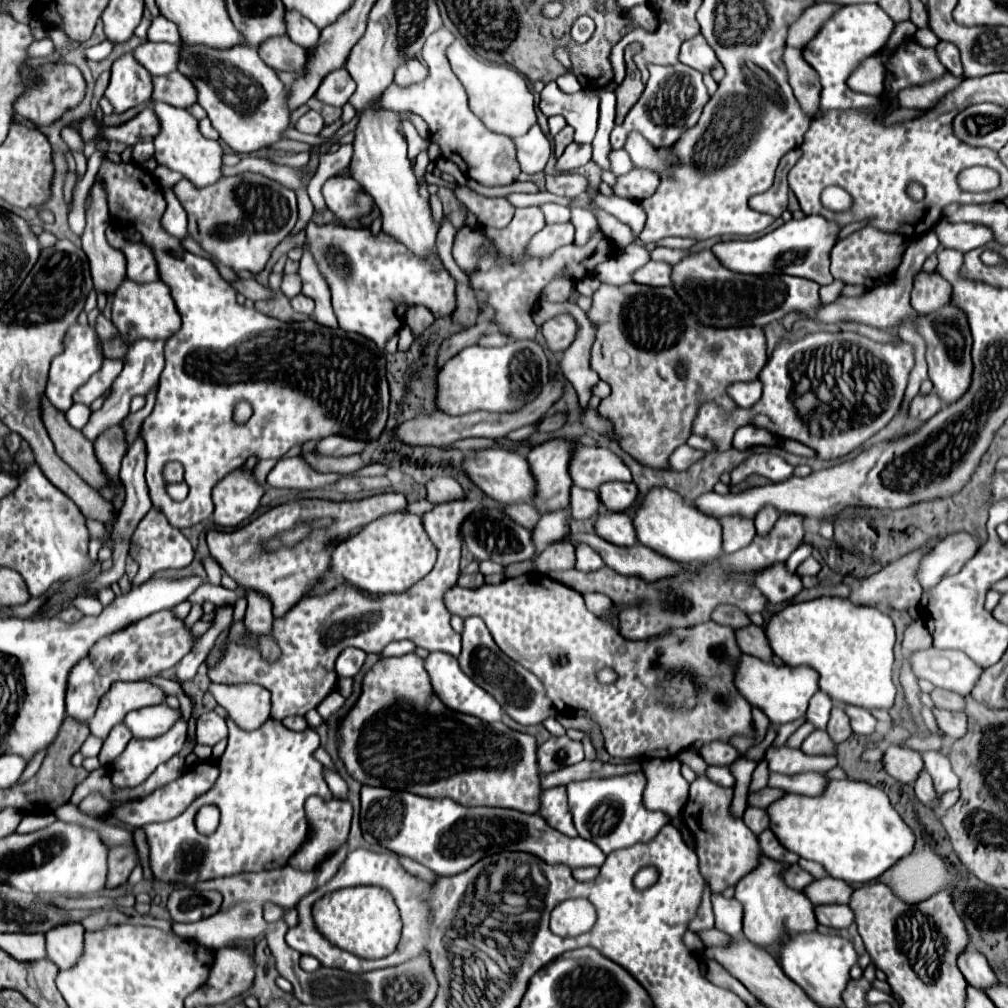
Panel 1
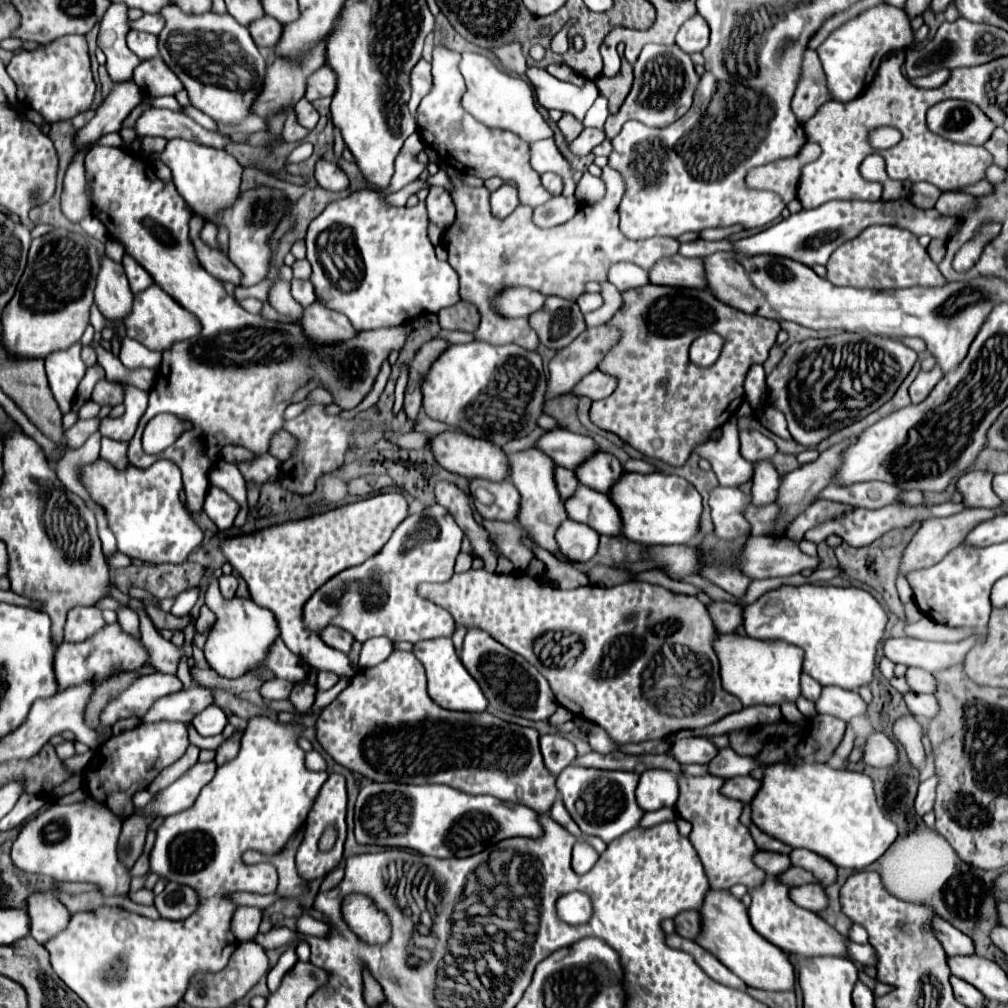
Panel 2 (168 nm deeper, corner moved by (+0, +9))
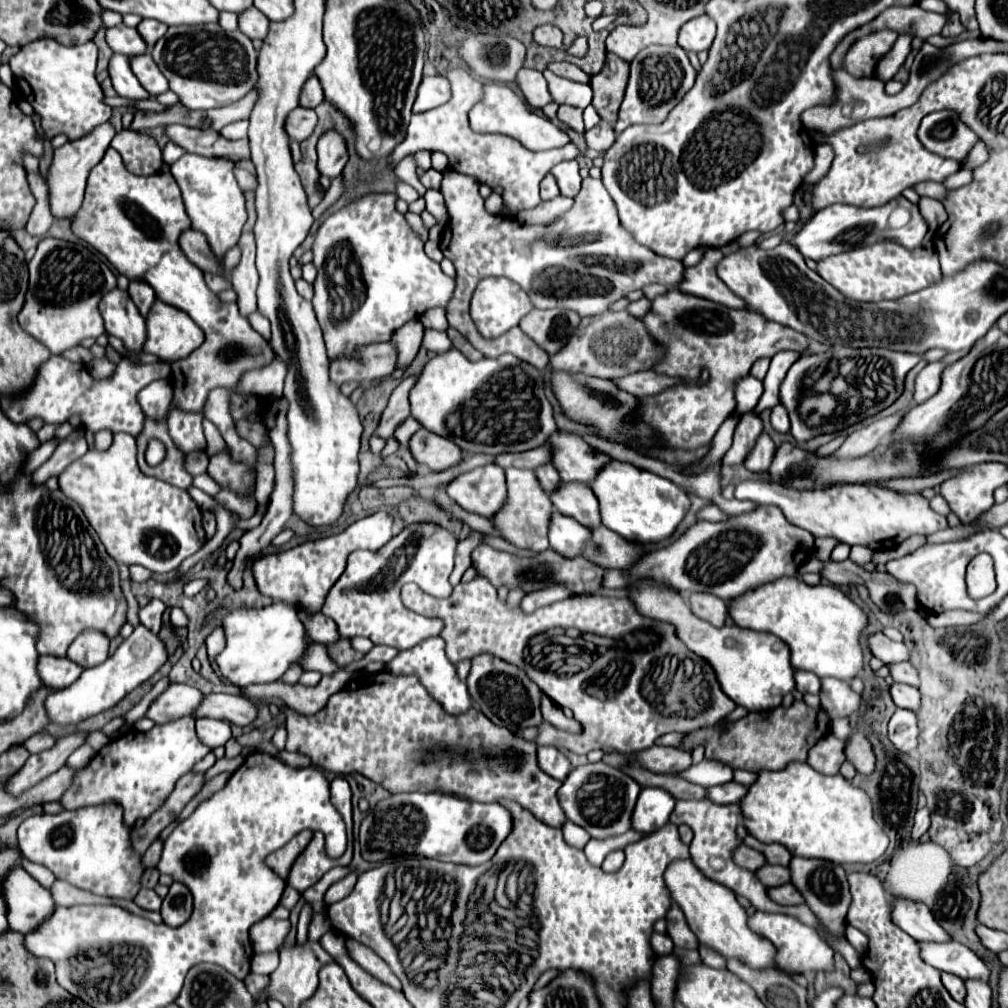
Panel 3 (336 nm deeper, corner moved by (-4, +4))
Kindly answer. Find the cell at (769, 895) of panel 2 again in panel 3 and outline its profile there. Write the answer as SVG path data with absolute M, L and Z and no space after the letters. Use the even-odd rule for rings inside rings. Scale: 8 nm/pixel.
M753 913L747 919L747 927L751 927L751 931L755 931L759 937L769 939L775 947L775 965L779 969L783 969L785 973L797 975L797 973L809 973L809 971L831 971L831 961L833 961L833 949L821 941L819 933L815 931L815 927L803 925L801 921L797 921L795 917L789 915L773 915L773 913Z

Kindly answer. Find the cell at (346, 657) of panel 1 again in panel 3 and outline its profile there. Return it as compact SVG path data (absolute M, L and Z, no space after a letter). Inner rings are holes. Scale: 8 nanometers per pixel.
M297 607L297 613L313 641L317 641L317 643L335 643L337 641L339 633L337 633L333 619L325 617L321 611L317 611L315 615L307 615L305 611L299 611L299 607Z

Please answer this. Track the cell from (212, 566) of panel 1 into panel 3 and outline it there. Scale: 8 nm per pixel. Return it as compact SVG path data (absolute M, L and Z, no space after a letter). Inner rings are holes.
M275 601L263 609L235 609L225 617L223 629L227 647L215 661L221 669L221 675L237 687L281 679L289 665L297 663L305 655L311 643L303 623L297 617L295 607L283 601Z

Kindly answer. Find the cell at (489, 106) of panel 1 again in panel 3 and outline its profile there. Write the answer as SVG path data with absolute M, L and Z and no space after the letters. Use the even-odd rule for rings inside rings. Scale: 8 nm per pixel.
M485 83L485 97L469 111L469 125L475 133L501 133L517 139L529 151L547 151L569 143L569 135L555 127L547 117L529 109L527 101L503 83Z

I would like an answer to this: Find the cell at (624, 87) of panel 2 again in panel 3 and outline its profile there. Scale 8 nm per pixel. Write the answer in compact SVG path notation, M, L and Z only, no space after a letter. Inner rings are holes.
M607 53L601 73L591 77L591 87L595 93L593 107L599 113L599 117L611 125L615 125L617 111L623 101L627 75L629 75L629 63L613 53Z

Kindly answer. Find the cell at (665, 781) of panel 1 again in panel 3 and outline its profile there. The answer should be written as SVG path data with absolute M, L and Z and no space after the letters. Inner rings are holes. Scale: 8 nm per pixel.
M645 787L639 793L635 815L631 817L631 829L649 835L663 827L669 821L669 815L675 807L675 799L659 787Z

